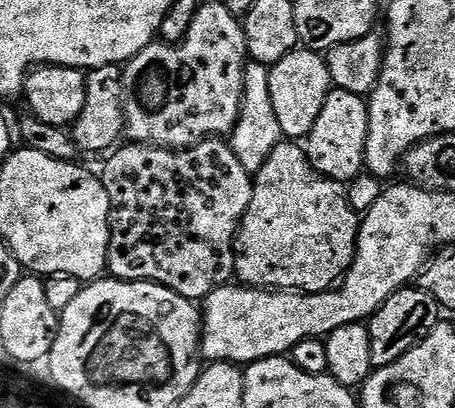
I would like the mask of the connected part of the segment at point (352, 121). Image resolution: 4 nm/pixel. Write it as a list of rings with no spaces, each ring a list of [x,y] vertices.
[[[343,88],[331,90],[324,102],[324,110],[320,110],[320,118],[316,118],[316,126],[312,126],[310,135],[304,140],[310,165],[322,176],[343,182],[351,182],[363,175],[369,117],[370,109],[363,97]]]

